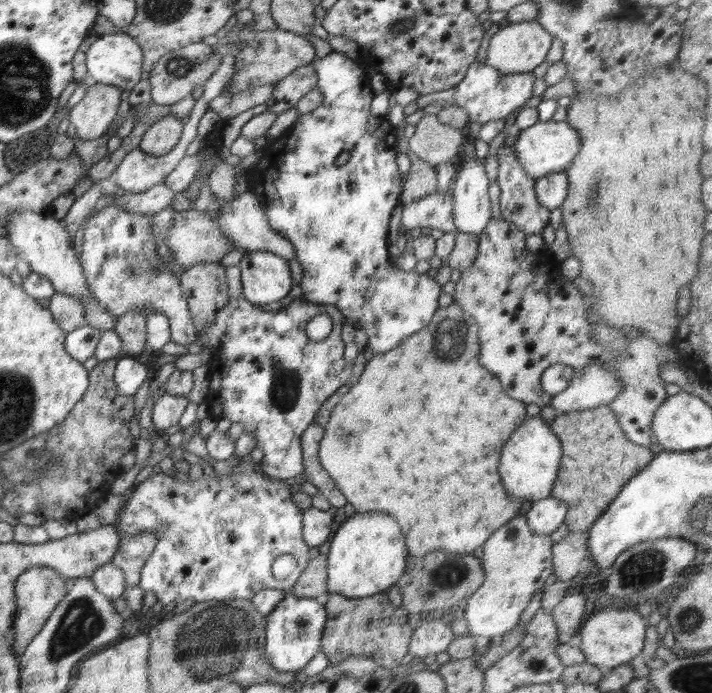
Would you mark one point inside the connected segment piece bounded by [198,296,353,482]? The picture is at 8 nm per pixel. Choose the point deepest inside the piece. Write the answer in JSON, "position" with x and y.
{"position":[265,373]}

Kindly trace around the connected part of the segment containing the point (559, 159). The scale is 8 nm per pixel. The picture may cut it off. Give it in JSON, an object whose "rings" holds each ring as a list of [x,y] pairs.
{"rings":[[[567,121],[536,122],[530,128],[521,130],[514,143],[516,158],[525,174],[532,178],[540,178],[550,173],[564,170],[580,150],[581,138],[579,132]]]}

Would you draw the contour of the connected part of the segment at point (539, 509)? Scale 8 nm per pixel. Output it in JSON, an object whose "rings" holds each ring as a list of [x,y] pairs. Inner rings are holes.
{"rings":[[[552,496],[534,502],[525,514],[527,525],[534,532],[551,535],[564,521],[568,505]]]}

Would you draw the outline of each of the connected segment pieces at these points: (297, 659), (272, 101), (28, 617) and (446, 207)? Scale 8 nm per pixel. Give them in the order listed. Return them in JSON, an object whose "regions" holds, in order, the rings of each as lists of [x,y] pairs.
{"regions":[[[[291,591],[266,616],[264,650],[267,662],[282,672],[297,672],[303,669],[312,657],[321,650],[321,638],[326,624],[327,612],[323,599],[300,597]]],[[[313,63],[296,68],[292,74],[275,84],[271,97],[266,100],[267,110],[282,114],[317,85],[317,75]]],[[[34,566],[25,570],[15,582],[15,595],[17,598],[17,607],[13,620],[13,641],[12,650],[18,658],[25,648],[31,643],[31,640],[40,632],[44,623],[58,603],[66,595],[66,579],[58,574],[54,569],[44,566]]],[[[450,189],[431,192],[419,201],[403,205],[401,224],[407,229],[427,226],[443,230],[444,233],[454,231],[458,234],[453,219],[453,196]]]]}

